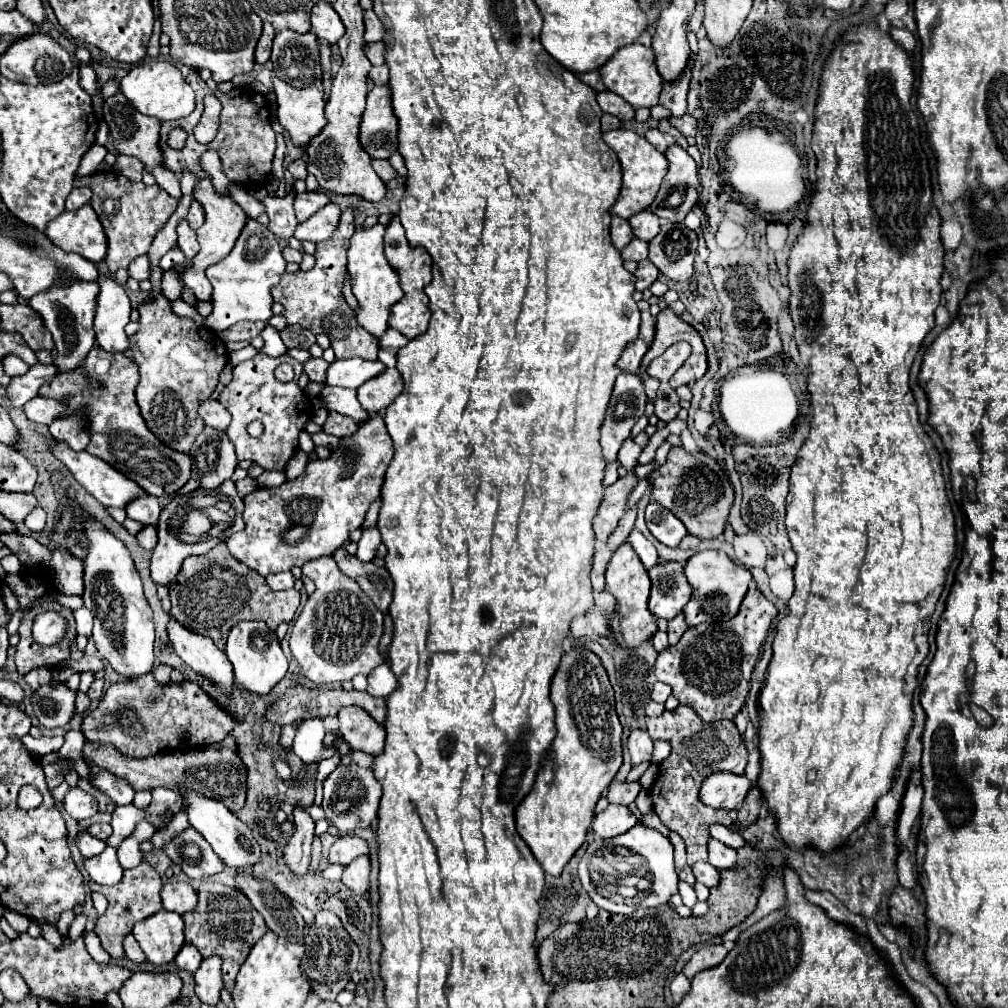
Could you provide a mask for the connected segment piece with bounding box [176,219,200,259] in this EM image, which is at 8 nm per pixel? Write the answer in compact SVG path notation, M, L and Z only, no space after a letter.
M182 219L180 223L178 223L178 245L180 245L180 249L182 249L182 253L188 257L188 259L192 259L196 253L198 253L198 249L200 249L200 245L198 245L198 241L196 241L196 233L190 229L190 225L188 225L188 221L186 219Z

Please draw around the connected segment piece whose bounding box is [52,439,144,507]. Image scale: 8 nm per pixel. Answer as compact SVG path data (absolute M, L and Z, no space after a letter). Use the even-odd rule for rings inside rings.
M52 439L52 453L54 457L66 465L66 469L76 477L76 481L88 491L92 493L104 507L126 507L128 501L132 501L134 497L142 495L144 491L134 485L134 481L130 481L128 477L124 477L122 473L118 473L114 467L110 467L106 461L102 461L100 457L90 455L88 451L74 451L70 449L64 441L56 441Z

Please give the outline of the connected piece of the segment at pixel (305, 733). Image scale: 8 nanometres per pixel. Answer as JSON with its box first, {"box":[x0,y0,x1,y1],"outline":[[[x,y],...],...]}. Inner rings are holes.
{"box":[294,719,342,763],"outline":[[[306,719],[302,721],[298,727],[296,727],[296,737],[294,737],[294,753],[304,761],[304,763],[310,763],[310,761],[322,761],[322,759],[328,759],[332,757],[334,753],[342,755],[340,749],[334,749],[334,745],[330,747],[324,747],[322,745],[322,739],[326,735],[326,727],[324,727],[324,721],[322,719]]]}

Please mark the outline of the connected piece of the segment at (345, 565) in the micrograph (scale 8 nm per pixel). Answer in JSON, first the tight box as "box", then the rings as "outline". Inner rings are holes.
{"box":[332,547,392,613],"outline":[[[344,547],[336,549],[332,557],[336,559],[342,573],[352,577],[382,613],[388,613],[392,601],[392,579],[388,571],[384,567],[360,561],[356,555],[350,555]]]}

